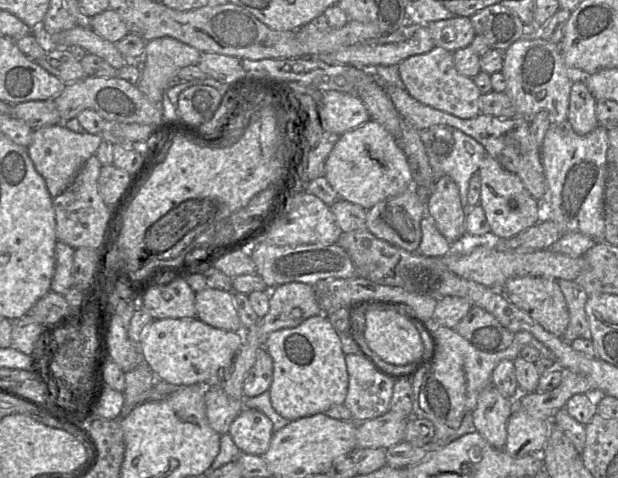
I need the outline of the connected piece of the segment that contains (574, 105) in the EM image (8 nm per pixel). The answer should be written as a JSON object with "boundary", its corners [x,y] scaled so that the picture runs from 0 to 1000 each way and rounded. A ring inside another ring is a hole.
{"boundary":[[[929,169],[922,184],[917,255],[935,282],[948,282],[969,262],[964,207],[942,169]]]}

